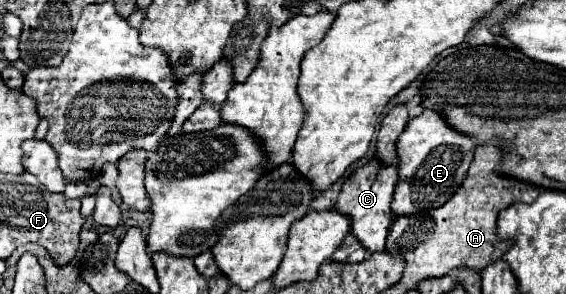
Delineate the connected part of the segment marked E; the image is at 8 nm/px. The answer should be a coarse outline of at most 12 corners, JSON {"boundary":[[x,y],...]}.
{"boundary":[[423,110],[399,136],[393,214],[441,206],[477,140]]}

